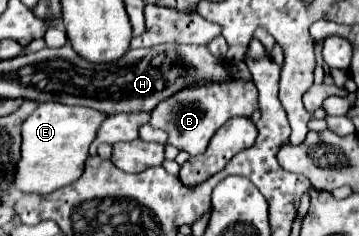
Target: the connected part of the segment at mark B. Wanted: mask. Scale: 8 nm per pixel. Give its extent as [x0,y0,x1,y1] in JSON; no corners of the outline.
[150,80,258,156]

